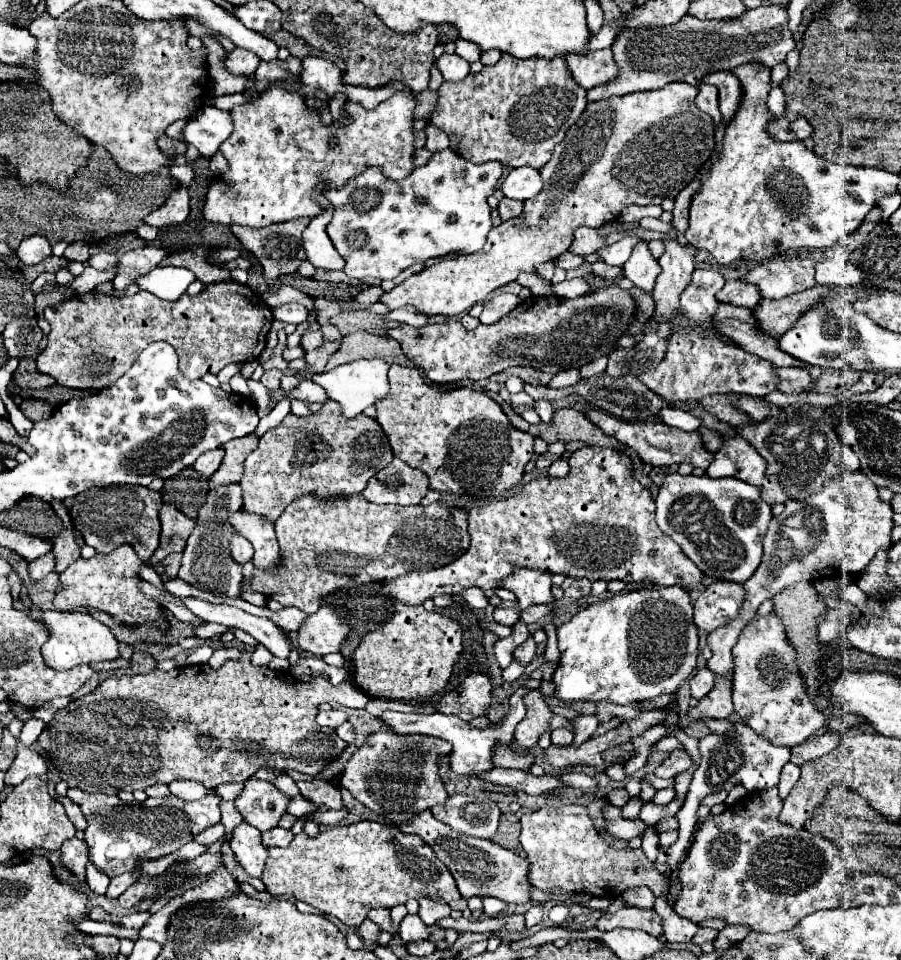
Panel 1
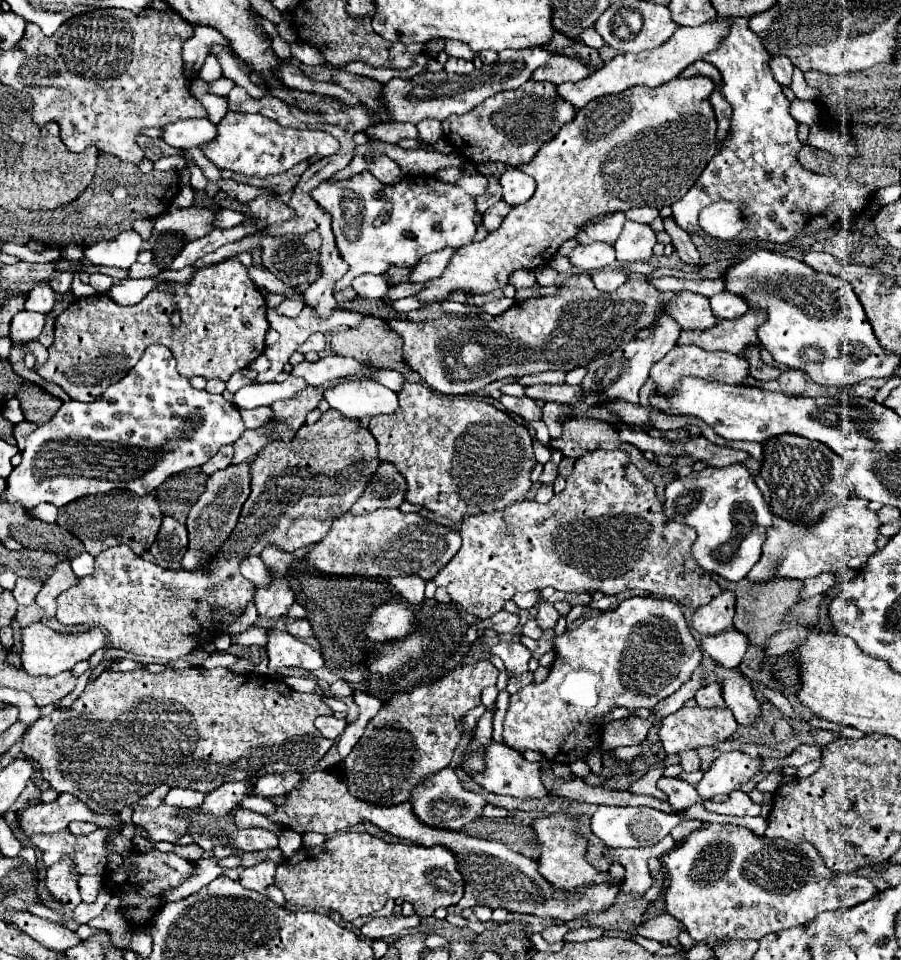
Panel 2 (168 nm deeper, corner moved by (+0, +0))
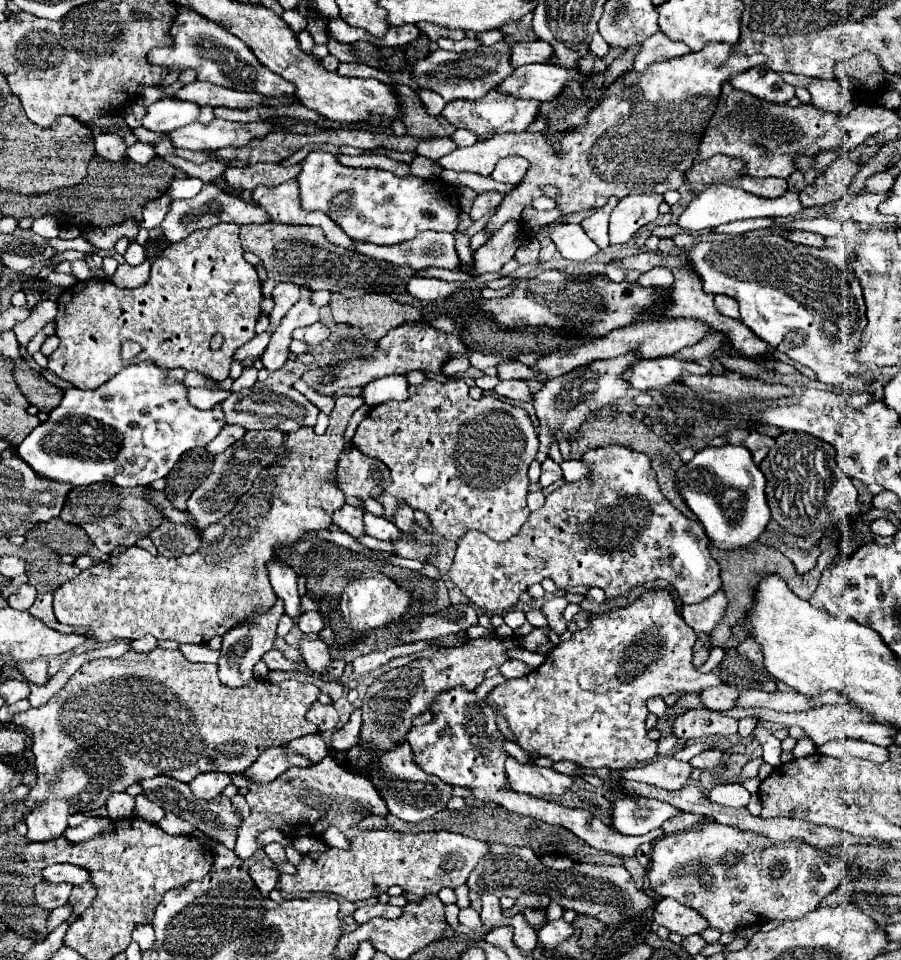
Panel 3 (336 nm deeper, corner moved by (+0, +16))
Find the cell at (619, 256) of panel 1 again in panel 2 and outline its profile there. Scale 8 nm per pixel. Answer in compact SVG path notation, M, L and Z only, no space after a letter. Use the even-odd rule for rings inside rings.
M593 242L593 244L581 244L573 250L569 256L573 266L581 270L601 270L605 266L615 264L615 248L607 242Z

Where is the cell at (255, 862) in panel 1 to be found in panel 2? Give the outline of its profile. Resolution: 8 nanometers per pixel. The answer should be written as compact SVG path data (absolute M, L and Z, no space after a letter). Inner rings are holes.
M261 860L259 864L251 866L251 868L245 868L239 876L239 882L245 886L245 888L251 888L251 890L257 890L257 892L265 892L265 888L269 884L273 884L273 876L275 876L275 864L271 860Z

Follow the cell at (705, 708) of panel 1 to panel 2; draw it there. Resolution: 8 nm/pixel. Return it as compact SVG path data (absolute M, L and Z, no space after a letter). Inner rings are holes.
M729 706L725 708L681 708L675 714L661 720L659 726L659 738L663 744L663 750L667 754L677 754L679 750L689 748L701 748L711 746L721 740L729 740L737 730L737 720L733 720L733 712L729 712Z

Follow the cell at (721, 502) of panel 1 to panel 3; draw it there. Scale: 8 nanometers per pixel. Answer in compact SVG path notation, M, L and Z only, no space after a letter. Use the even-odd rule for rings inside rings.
M725 444L725 446L703 448L701 452L697 452L693 456L691 462L683 464L677 470L677 482L675 484L677 484L679 494L685 498L687 506L701 520L707 538L721 550L735 550L735 548L741 548L741 546L747 546L747 544L755 542L757 536L765 530L767 522L771 520L769 506L767 506L767 500L765 500L765 476L753 464L751 452L745 446Z

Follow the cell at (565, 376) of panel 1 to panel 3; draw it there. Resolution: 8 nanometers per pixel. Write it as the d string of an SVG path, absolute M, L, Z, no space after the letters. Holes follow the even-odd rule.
M405 322L397 328L393 328L385 338L379 340L379 350L369 354L365 360L357 360L357 362L347 362L343 364L339 376L335 376L335 380L331 384L321 384L321 378L325 374L323 368L317 368L317 370L309 370L303 374L303 380L313 388L317 390L319 394L335 394L339 388L363 388L369 380L375 380L375 378L383 378L383 376L389 376L389 374L407 374L411 370L425 370L425 372L433 372L433 374L439 374L439 370L443 368L445 362L449 362L453 356L467 356L469 358L469 364L473 368L487 368L487 366L495 366L499 362L505 362L505 360L511 360L507 356L489 356L485 352L479 352L479 350L473 350L473 348L467 348L455 334L443 334L441 330L433 328L429 322Z

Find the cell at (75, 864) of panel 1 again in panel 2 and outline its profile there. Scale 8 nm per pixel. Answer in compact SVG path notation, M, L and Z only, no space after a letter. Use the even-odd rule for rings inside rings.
M65 858L59 864L53 864L53 868L47 868L47 888L49 892L61 900L69 910L75 910L75 906L81 902L81 892L77 888L77 876L79 872L73 868L73 860Z

